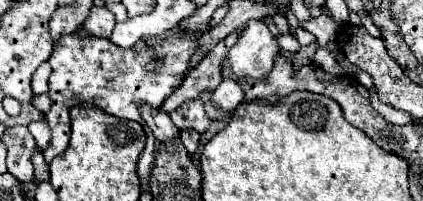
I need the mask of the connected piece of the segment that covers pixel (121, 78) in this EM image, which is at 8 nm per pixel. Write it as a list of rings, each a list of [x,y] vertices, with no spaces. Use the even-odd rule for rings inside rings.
[[[174,28],[164,36],[152,40],[140,40],[132,48],[120,48],[106,38],[90,36],[86,30],[76,30],[64,34],[50,56],[50,98],[52,106],[48,110],[48,124],[52,130],[52,140],[44,150],[44,160],[50,164],[54,156],[60,156],[68,148],[70,140],[70,108],[82,102],[100,106],[112,116],[126,120],[142,120],[138,106],[150,104],[160,108],[162,102],[180,86],[182,76],[188,70],[190,56],[198,48],[198,36],[194,32],[184,32]]]

